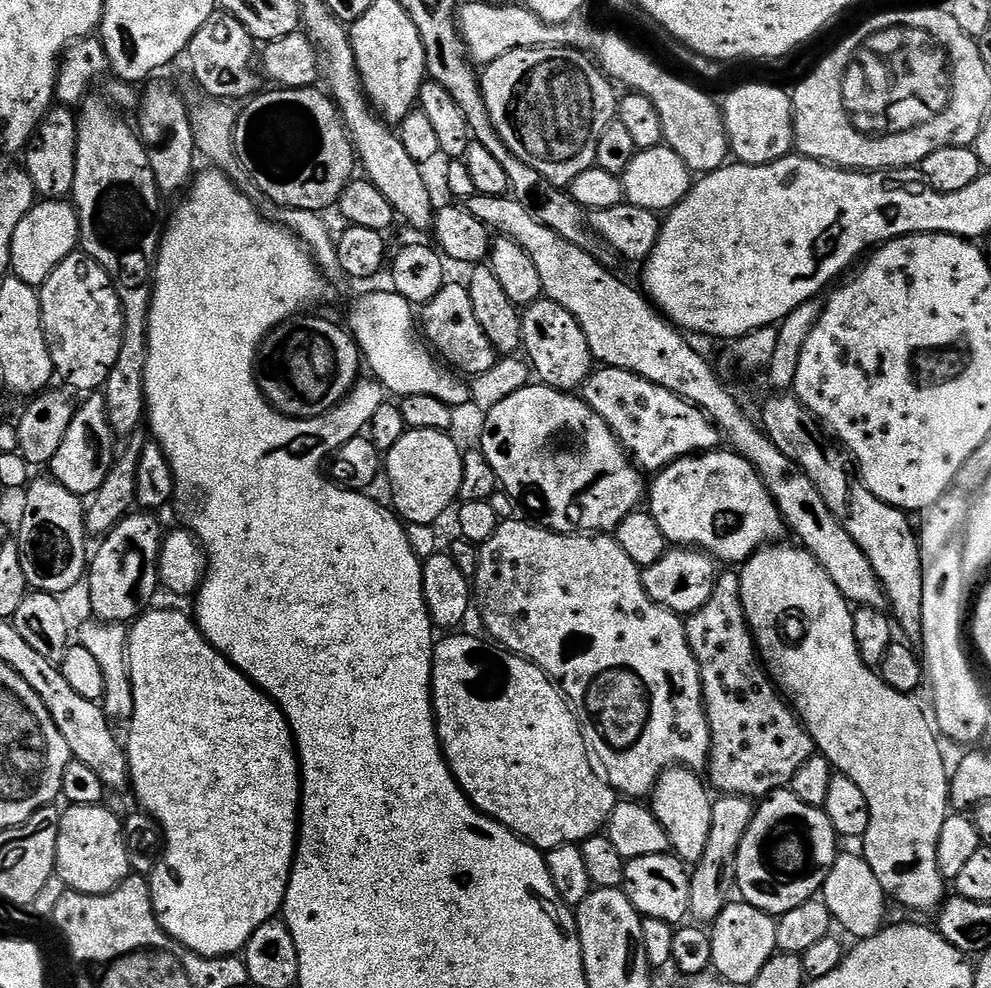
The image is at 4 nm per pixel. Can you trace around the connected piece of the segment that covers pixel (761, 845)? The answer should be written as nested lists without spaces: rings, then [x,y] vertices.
[[[777,790],[771,796],[759,801],[754,818],[746,830],[746,838],[742,838],[742,846],[738,850],[736,863],[736,888],[742,895],[743,903],[767,912],[769,916],[778,918],[794,906],[802,906],[802,902],[813,899],[823,889],[826,878],[834,866],[838,849],[838,837],[834,826],[830,826],[830,818],[823,808],[806,806],[791,790]]]

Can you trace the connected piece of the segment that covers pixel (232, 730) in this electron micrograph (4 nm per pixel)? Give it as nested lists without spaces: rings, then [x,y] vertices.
[[[156,608],[153,612],[145,611],[128,628],[128,679],[132,682],[132,693],[134,694],[134,710],[132,711],[132,718],[127,725],[128,728],[128,742],[126,740],[126,751],[128,757],[128,778],[130,781],[130,788],[136,791],[136,796],[140,799],[140,804],[145,813],[151,816],[160,826],[160,831],[164,838],[164,846],[162,855],[156,862],[155,870],[150,874],[150,883],[152,885],[152,905],[156,911],[158,922],[162,926],[162,930],[170,938],[174,938],[182,946],[186,946],[192,952],[197,952],[198,955],[205,958],[219,958],[222,956],[234,956],[243,953],[244,949],[248,947],[250,938],[254,934],[254,930],[258,930],[258,926],[262,926],[267,920],[273,919],[283,909],[284,895],[288,889],[288,879],[292,873],[292,859],[296,856],[296,837],[298,835],[298,821],[300,819],[300,758],[296,755],[296,740],[292,737],[292,731],[288,725],[288,719],[282,714],[279,706],[270,699],[269,696],[254,681],[246,678],[235,666],[230,663],[222,654],[216,649],[213,644],[208,643],[208,639],[201,634],[200,628],[196,625],[195,619],[191,615],[188,616],[184,612],[175,612],[172,608]]]

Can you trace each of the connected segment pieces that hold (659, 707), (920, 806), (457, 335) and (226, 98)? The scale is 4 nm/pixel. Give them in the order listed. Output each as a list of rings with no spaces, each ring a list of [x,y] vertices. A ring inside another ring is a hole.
[[[513,518],[501,522],[491,538],[485,544],[479,545],[478,548],[480,557],[478,558],[478,570],[474,577],[474,608],[475,611],[476,608],[480,611],[480,620],[484,623],[485,630],[493,636],[491,639],[501,649],[515,652],[517,656],[523,656],[531,664],[537,664],[548,675],[549,680],[563,692],[565,700],[568,701],[572,711],[576,713],[576,721],[580,723],[589,753],[602,769],[608,783],[616,789],[621,797],[651,797],[652,789],[656,787],[658,778],[668,768],[679,766],[693,770],[707,769],[708,751],[712,740],[704,709],[702,678],[698,670],[698,662],[690,650],[690,642],[686,638],[684,620],[669,608],[658,606],[649,598],[644,592],[642,570],[634,562],[630,562],[630,557],[622,551],[622,546],[618,546],[618,542],[611,535],[565,534],[551,531],[539,523],[524,520]]]
[[[777,542],[771,546],[759,548],[758,551],[752,553],[749,560],[744,561],[739,573],[740,601],[744,607],[744,617],[748,619],[748,627],[752,630],[757,653],[772,683],[788,701],[792,711],[804,725],[804,729],[812,735],[813,745],[818,749],[819,755],[825,756],[839,775],[853,780],[862,789],[862,794],[866,794],[866,806],[870,806],[870,826],[862,838],[864,861],[870,866],[870,870],[874,870],[874,878],[878,878],[878,882],[882,882],[885,896],[891,898],[895,903],[897,900],[904,908],[913,908],[916,912],[935,913],[946,899],[946,891],[944,892],[946,881],[944,875],[938,870],[938,834],[942,834],[942,822],[946,822],[946,818],[950,814],[948,798],[950,768],[949,765],[944,765],[944,756],[940,753],[941,741],[934,731],[934,724],[929,713],[927,711],[924,713],[915,704],[912,696],[907,696],[886,686],[879,671],[873,670],[862,662],[862,654],[858,654],[858,642],[854,642],[853,605],[849,604],[848,599],[838,590],[838,586],[834,586],[834,582],[830,582],[830,574],[826,574],[826,570],[820,568],[819,562],[805,548],[799,546],[791,548],[788,542]]]
[[[445,282],[438,294],[434,294],[434,298],[430,298],[427,304],[423,305],[421,312],[424,313],[419,313],[418,320],[422,325],[423,339],[449,369],[465,377],[475,378],[486,374],[486,370],[496,364],[498,354],[494,346],[490,346],[490,340],[483,333],[482,326],[478,326],[474,306],[470,303],[470,294],[463,283]]]
[[[218,10],[210,18],[206,18],[206,26],[202,26],[198,34],[194,34],[186,53],[186,61],[192,67],[193,78],[208,91],[209,97],[221,102],[236,102],[239,96],[248,98],[257,91],[257,69],[254,67],[257,52],[257,45],[246,26],[242,26],[242,22],[238,22],[238,18],[234,18],[229,12]]]

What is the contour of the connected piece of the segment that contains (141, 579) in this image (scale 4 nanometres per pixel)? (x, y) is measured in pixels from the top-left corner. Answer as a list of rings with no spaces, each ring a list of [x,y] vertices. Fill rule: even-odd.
[[[133,514],[125,515],[124,519],[112,529],[111,532],[107,533],[99,541],[100,549],[93,551],[90,556],[90,563],[86,569],[86,585],[88,584],[88,604],[92,607],[92,612],[97,621],[102,624],[123,624],[127,625],[129,622],[135,621],[137,617],[141,615],[144,603],[155,594],[156,588],[158,589],[158,557],[160,555],[160,545],[162,543],[162,531],[160,532],[160,524],[156,520],[151,520],[151,515],[140,514],[144,516],[132,516]]]

